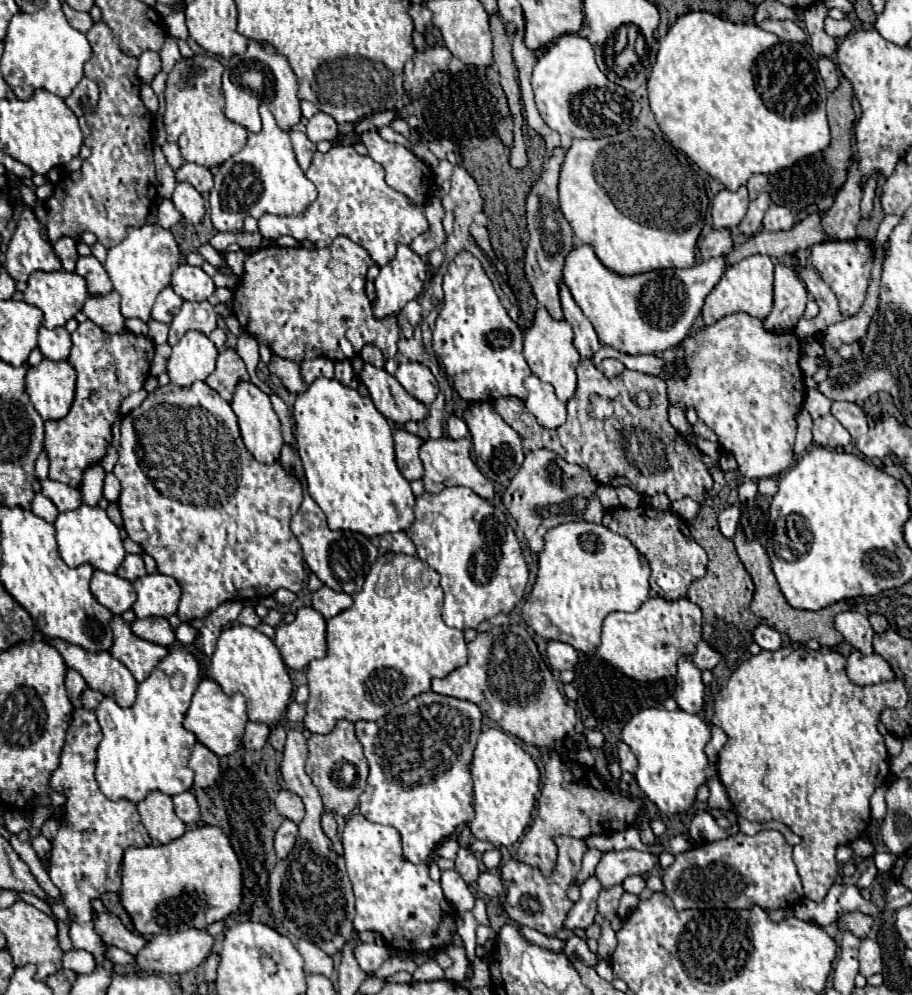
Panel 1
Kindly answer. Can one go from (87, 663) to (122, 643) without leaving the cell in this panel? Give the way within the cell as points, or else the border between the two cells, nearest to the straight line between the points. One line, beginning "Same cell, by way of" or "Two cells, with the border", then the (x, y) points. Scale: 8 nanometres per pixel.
Two cells, with the border (110, 652), (113, 658), (122, 662), (131, 671), (133, 678), (138, 683)

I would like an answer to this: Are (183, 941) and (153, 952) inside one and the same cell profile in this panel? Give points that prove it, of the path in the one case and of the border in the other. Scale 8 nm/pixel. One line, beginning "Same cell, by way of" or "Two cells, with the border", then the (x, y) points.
Same cell, by way of (168, 949)

